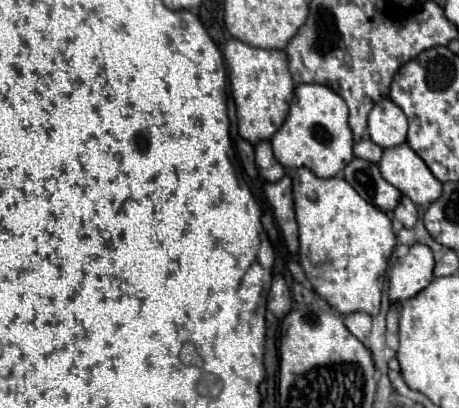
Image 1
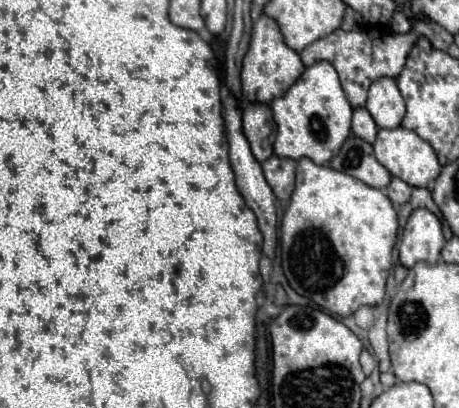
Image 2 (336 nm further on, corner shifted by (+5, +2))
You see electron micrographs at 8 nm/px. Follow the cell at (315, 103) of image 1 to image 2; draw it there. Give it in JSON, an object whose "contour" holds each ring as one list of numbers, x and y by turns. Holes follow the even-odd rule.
{"contour":[[318,61,312,67,306,67,300,79,282,97,276,97,270,107,278,125,278,135,274,141,274,153,278,157,308,157,316,165,324,165,332,161,350,135,352,107,342,91,336,69,328,61]]}

